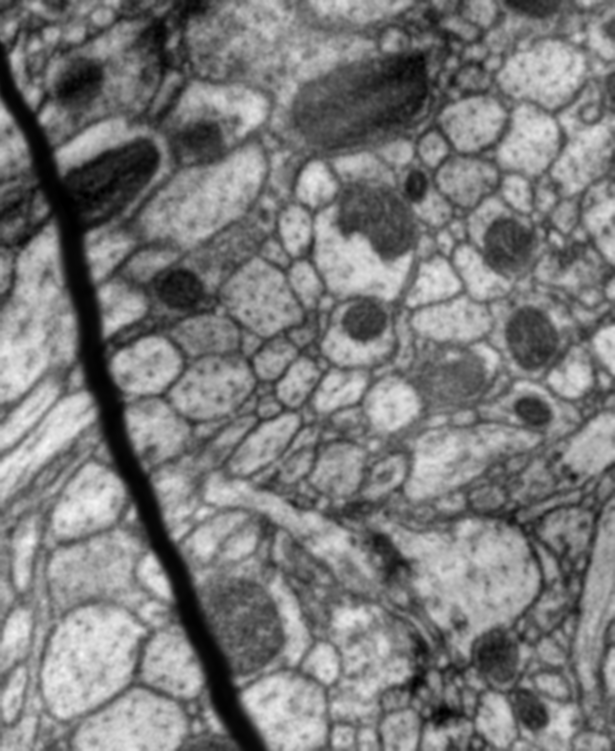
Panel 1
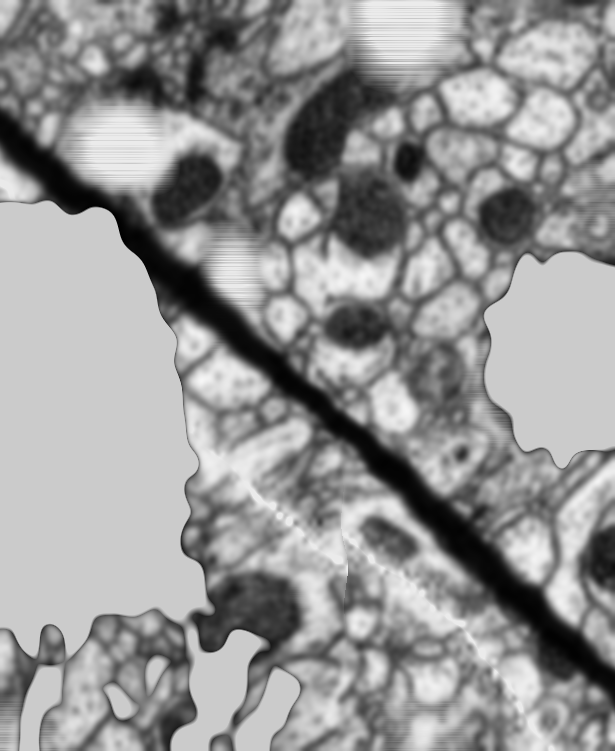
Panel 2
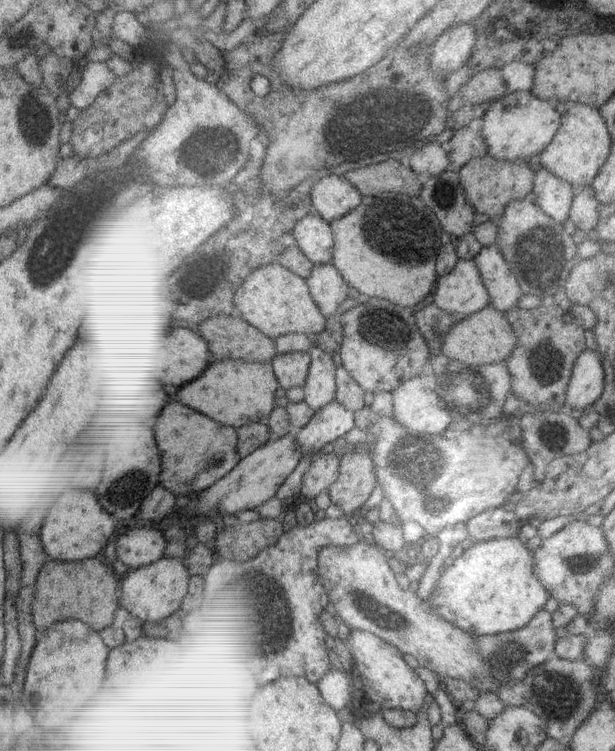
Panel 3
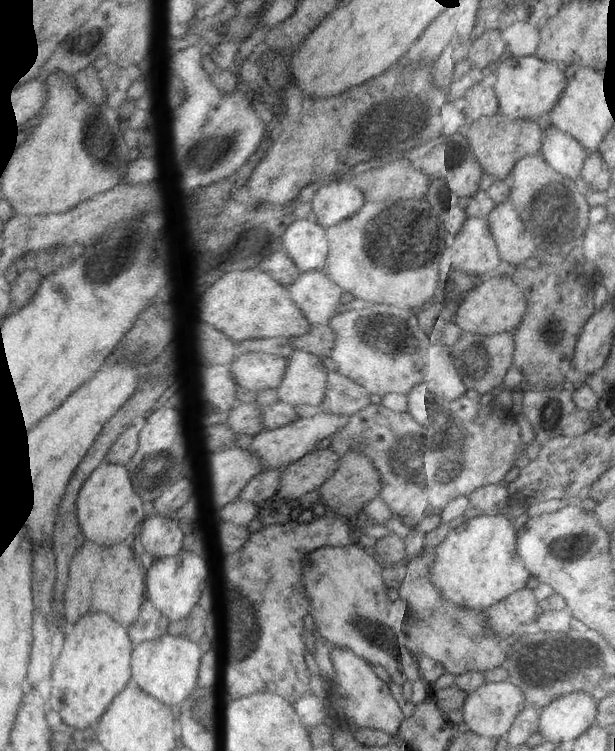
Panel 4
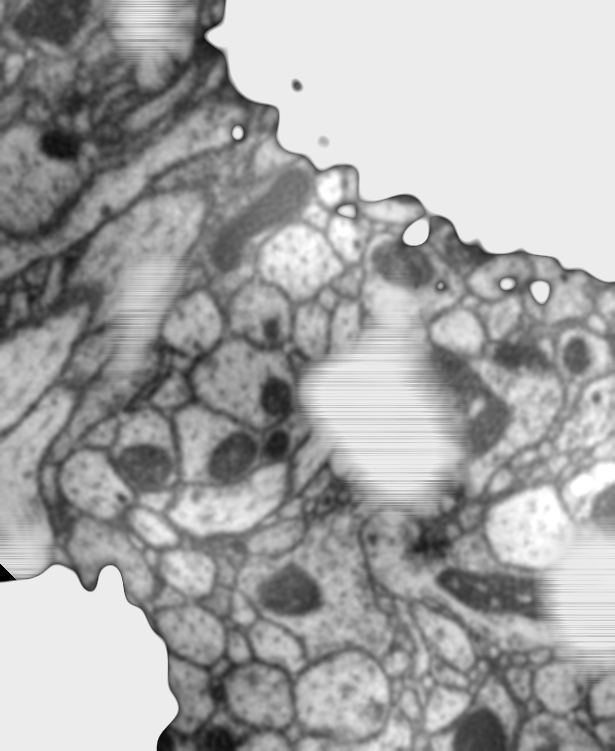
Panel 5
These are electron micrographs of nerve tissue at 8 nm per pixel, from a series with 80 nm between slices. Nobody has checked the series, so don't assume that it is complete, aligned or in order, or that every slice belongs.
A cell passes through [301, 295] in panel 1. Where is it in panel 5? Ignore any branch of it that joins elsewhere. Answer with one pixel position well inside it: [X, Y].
[348, 231]

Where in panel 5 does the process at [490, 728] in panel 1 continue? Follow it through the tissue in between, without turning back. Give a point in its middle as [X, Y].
[561, 686]

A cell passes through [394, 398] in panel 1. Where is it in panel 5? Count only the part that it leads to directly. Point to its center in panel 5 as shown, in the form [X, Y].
[457, 330]

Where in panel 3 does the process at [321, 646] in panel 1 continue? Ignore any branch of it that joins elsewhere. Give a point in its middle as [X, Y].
[336, 686]

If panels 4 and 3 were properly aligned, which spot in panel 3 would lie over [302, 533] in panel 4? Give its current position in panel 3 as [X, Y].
[319, 531]

